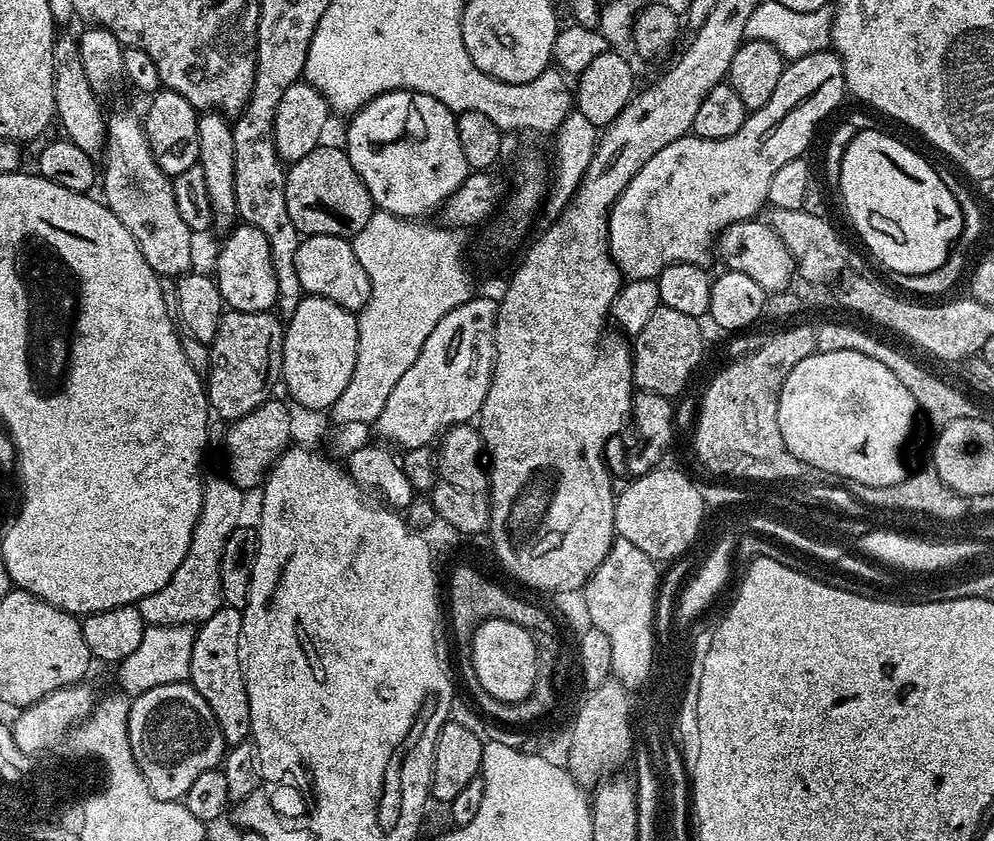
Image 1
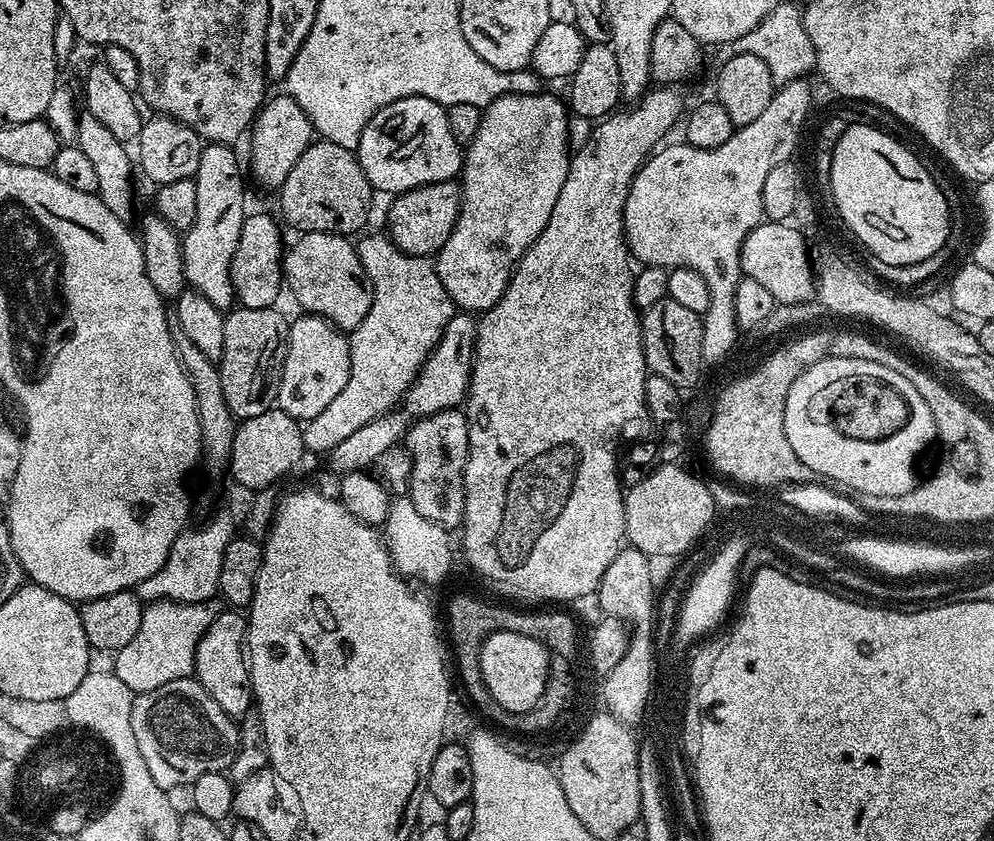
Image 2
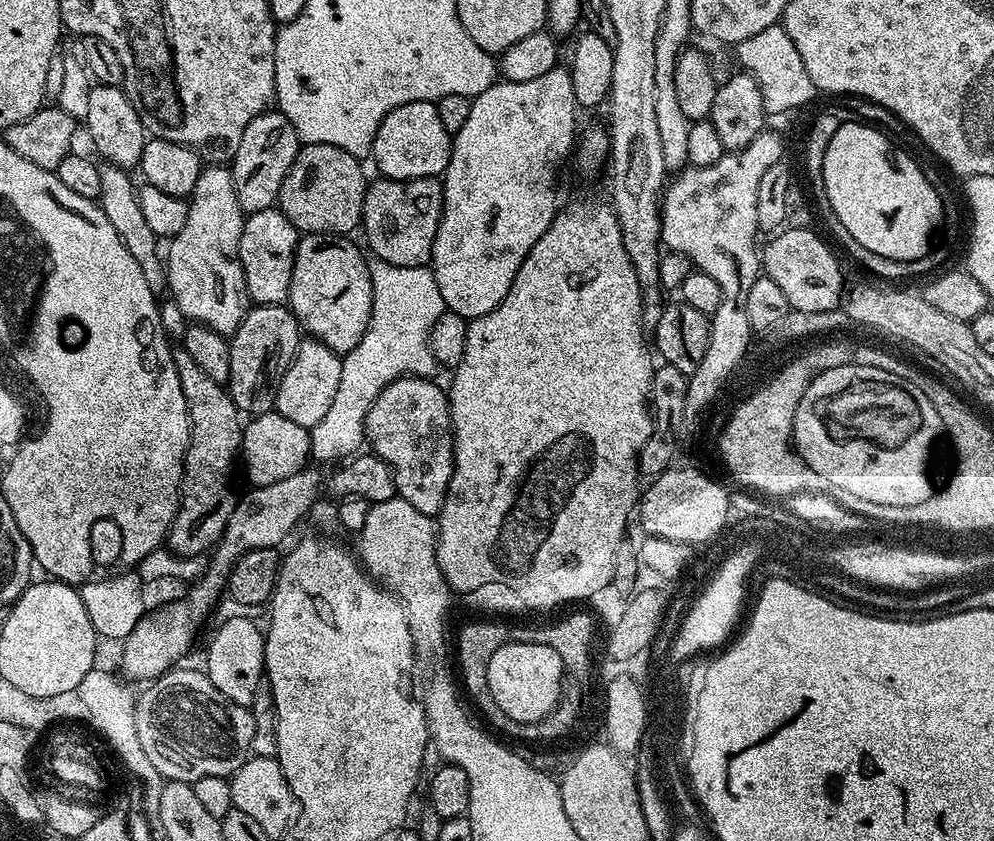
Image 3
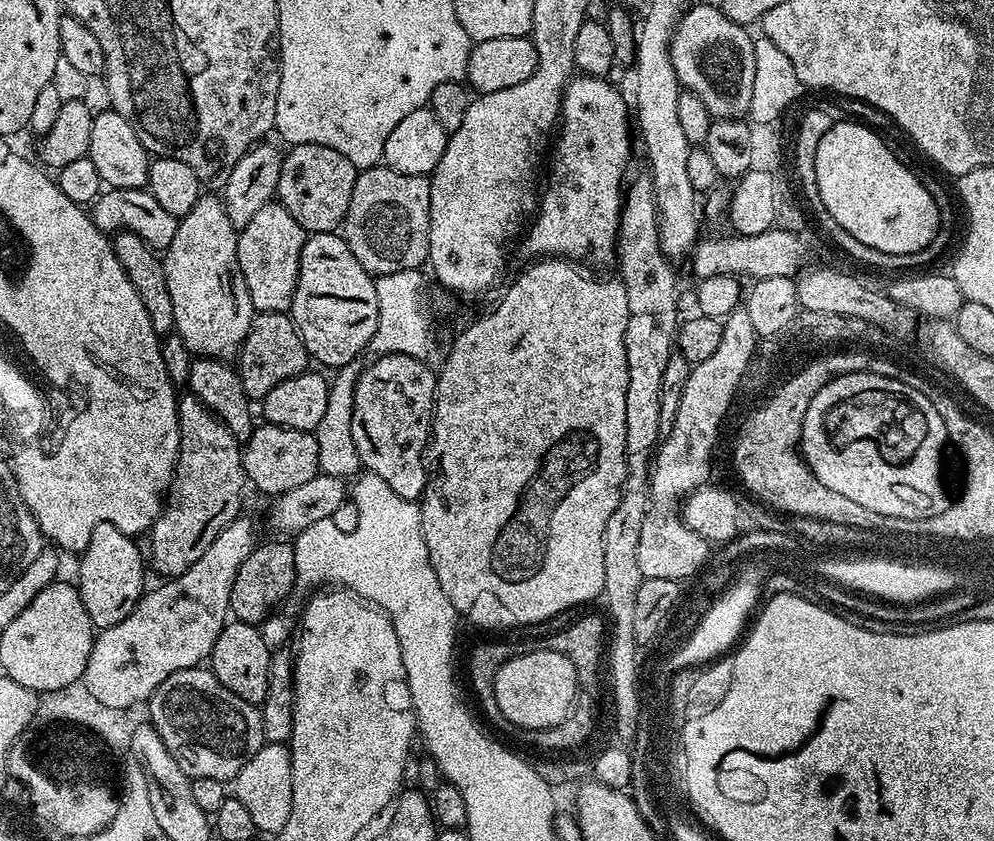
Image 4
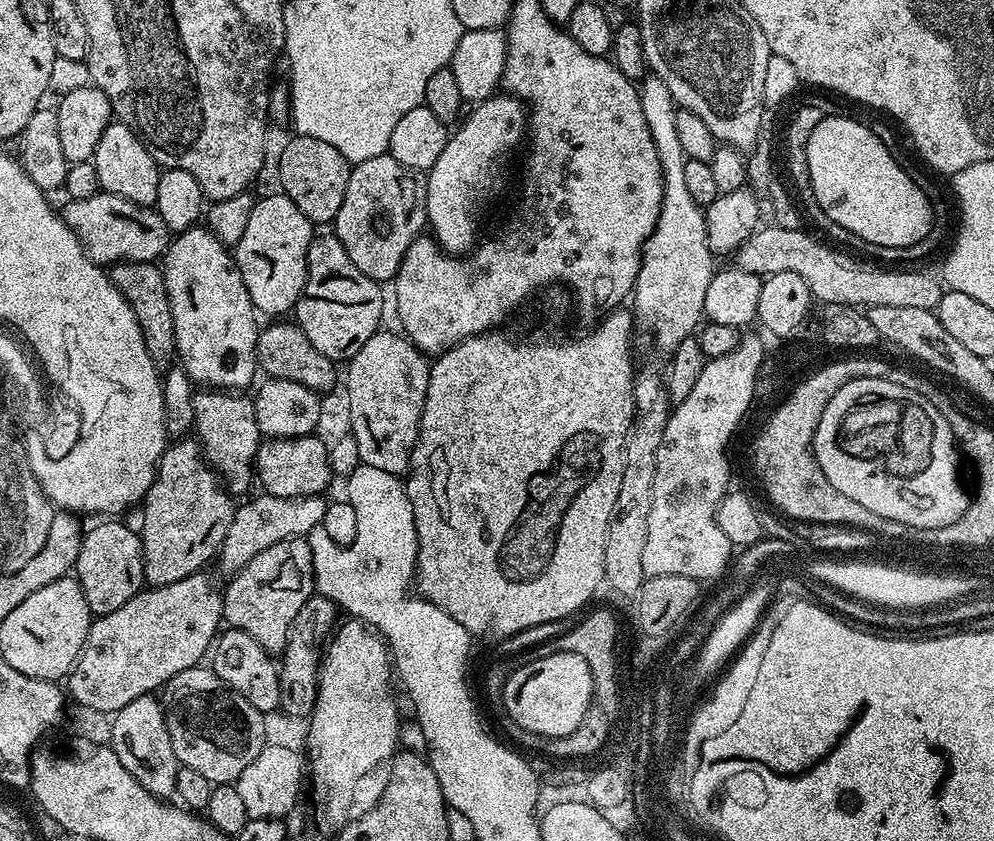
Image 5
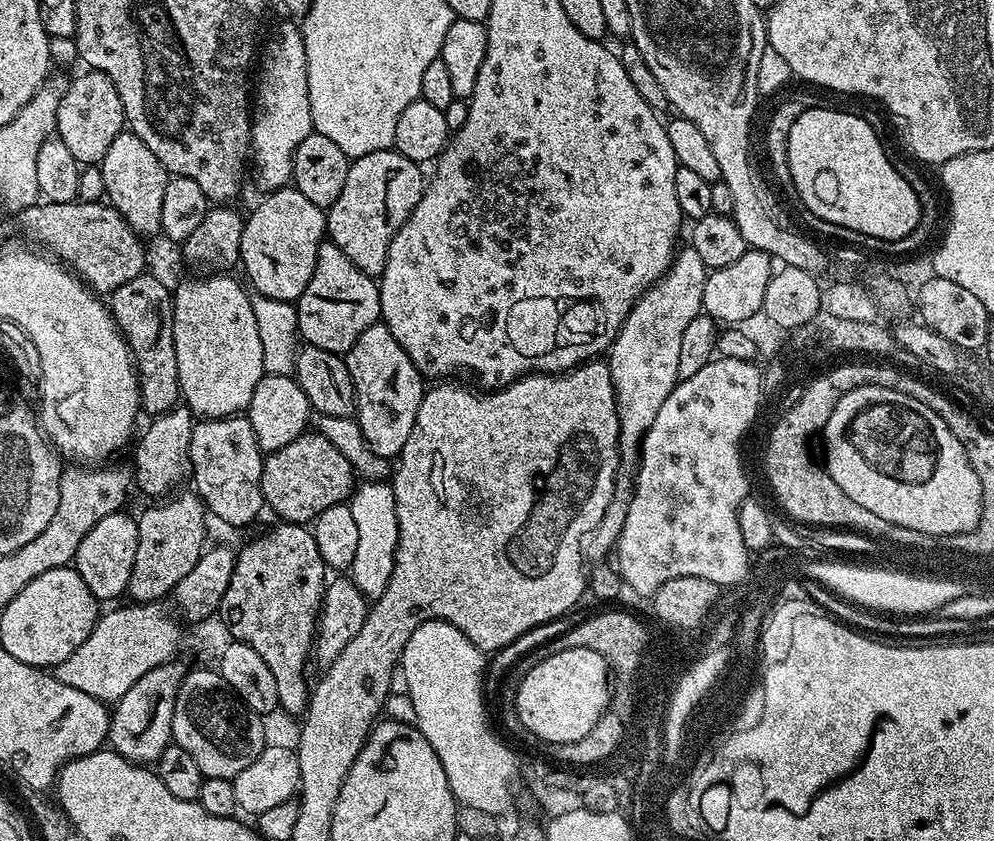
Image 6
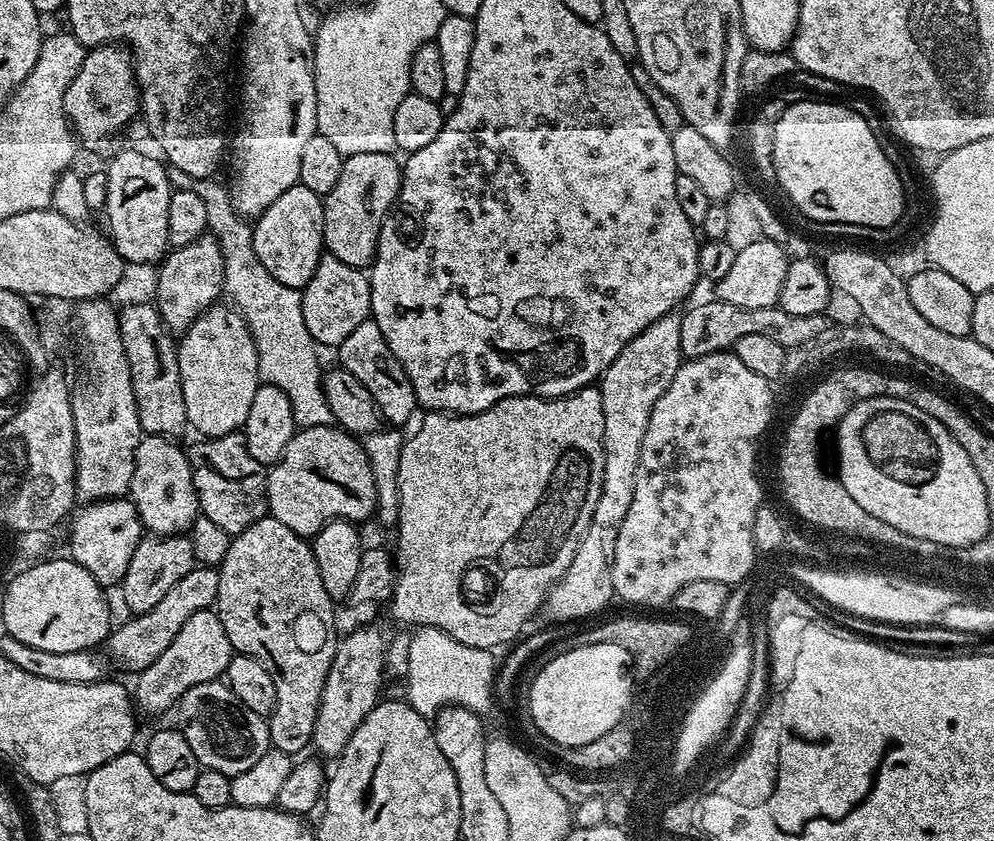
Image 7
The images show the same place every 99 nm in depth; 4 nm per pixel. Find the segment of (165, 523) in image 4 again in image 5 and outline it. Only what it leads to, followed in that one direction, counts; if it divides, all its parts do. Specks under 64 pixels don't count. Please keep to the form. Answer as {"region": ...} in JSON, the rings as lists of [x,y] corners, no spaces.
{"region":[[[176,438],[164,450],[156,480],[144,495],[143,508],[144,525],[139,525],[138,531],[144,555],[144,582],[161,588],[190,578],[217,559],[226,530],[230,530],[234,500],[205,458],[200,441]]]}

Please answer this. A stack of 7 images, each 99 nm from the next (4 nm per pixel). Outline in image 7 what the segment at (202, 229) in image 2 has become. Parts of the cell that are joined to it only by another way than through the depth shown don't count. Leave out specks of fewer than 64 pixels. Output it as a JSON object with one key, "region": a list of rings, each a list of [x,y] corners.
{"region":[[[231,306],[207,308],[178,340],[178,370],[182,374],[182,394],[186,398],[186,418],[193,429],[200,431],[201,437],[225,436],[243,429],[246,414],[254,394],[261,386],[260,359],[254,338],[240,313]]]}

